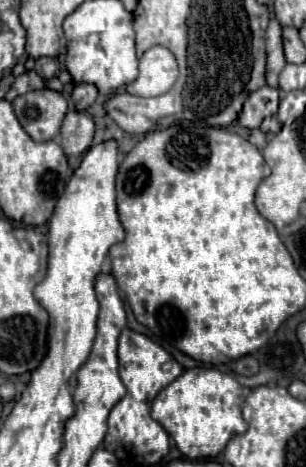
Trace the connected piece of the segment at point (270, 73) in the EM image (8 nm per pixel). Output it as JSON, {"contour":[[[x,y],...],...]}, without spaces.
{"contour":[[[271,19],[267,27],[267,85],[277,87],[277,77],[287,65],[283,57],[283,45],[281,45],[281,23],[277,19]]]}

